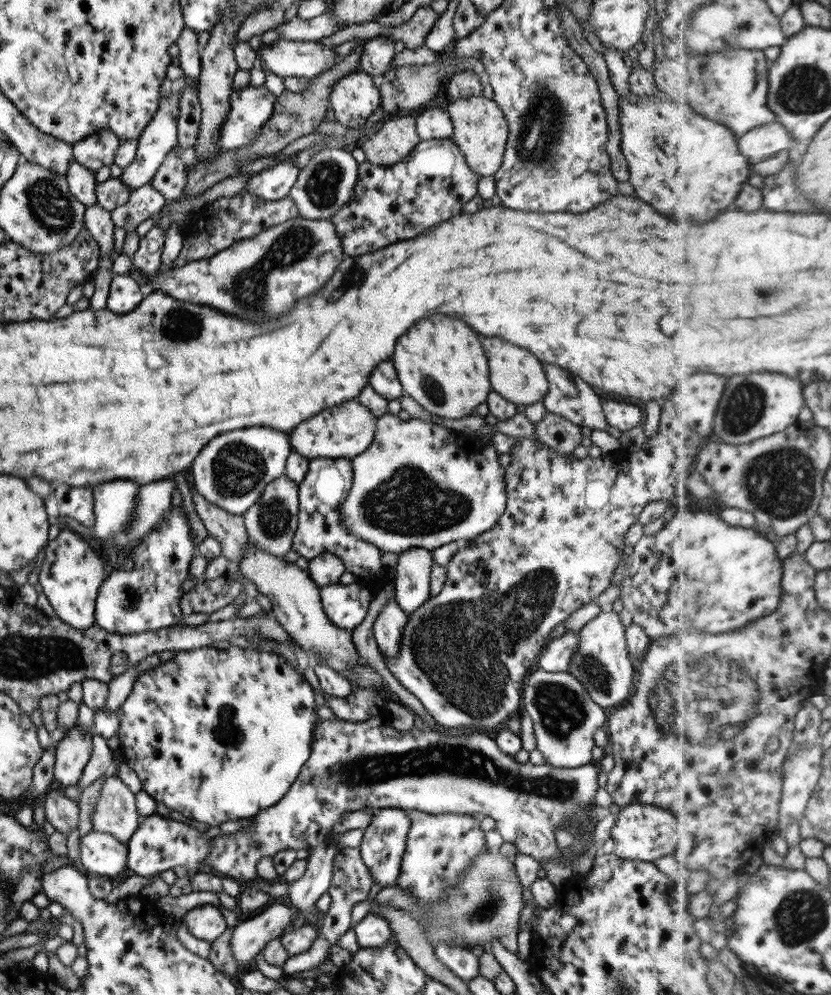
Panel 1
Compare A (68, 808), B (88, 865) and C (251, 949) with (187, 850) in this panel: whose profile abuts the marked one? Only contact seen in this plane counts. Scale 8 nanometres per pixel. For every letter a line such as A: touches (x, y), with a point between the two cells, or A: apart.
A: apart
B: touches (125, 856)
C: apart

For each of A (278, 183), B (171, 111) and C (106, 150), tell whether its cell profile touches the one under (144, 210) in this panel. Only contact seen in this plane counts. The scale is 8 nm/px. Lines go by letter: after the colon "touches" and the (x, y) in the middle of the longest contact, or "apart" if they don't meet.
A: apart
B: touches (139, 186)
C: apart

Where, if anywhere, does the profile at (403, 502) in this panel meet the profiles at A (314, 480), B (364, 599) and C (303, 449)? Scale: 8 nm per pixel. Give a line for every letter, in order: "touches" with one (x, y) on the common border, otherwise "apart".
A: touches (343, 525)
B: apart
C: touches (369, 443)

